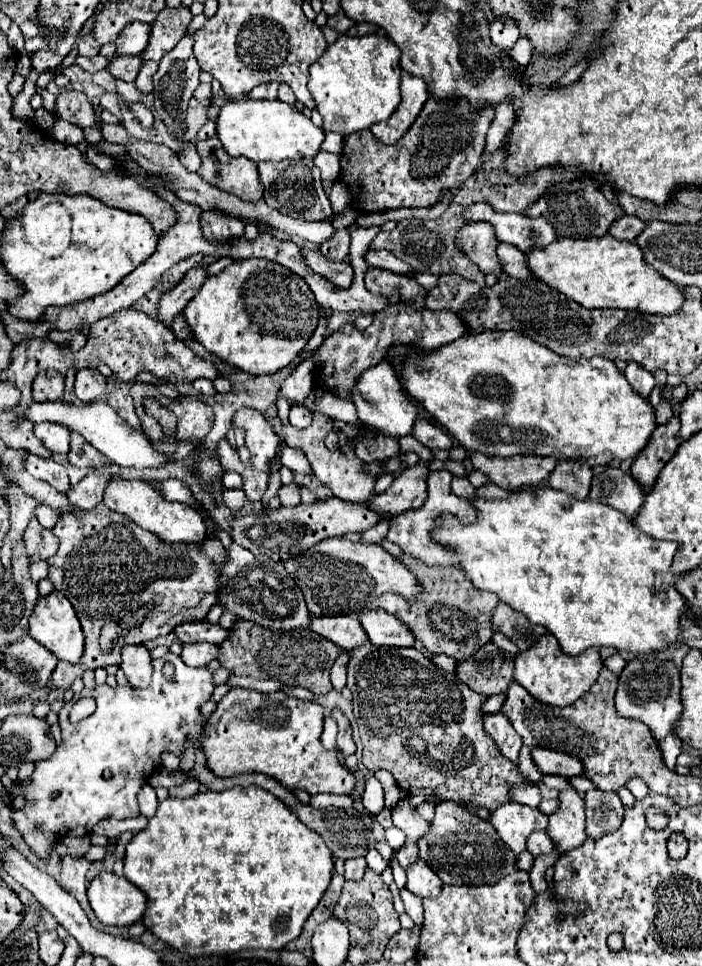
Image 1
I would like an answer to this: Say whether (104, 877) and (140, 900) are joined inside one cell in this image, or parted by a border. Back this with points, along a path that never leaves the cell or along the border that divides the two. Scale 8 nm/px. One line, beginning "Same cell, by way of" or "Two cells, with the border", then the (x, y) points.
Same cell, by way of (117, 895)

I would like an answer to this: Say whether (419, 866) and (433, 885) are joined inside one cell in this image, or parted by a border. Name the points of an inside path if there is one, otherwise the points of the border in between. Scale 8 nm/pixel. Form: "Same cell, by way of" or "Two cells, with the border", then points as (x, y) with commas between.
Same cell, by way of (428, 886)

